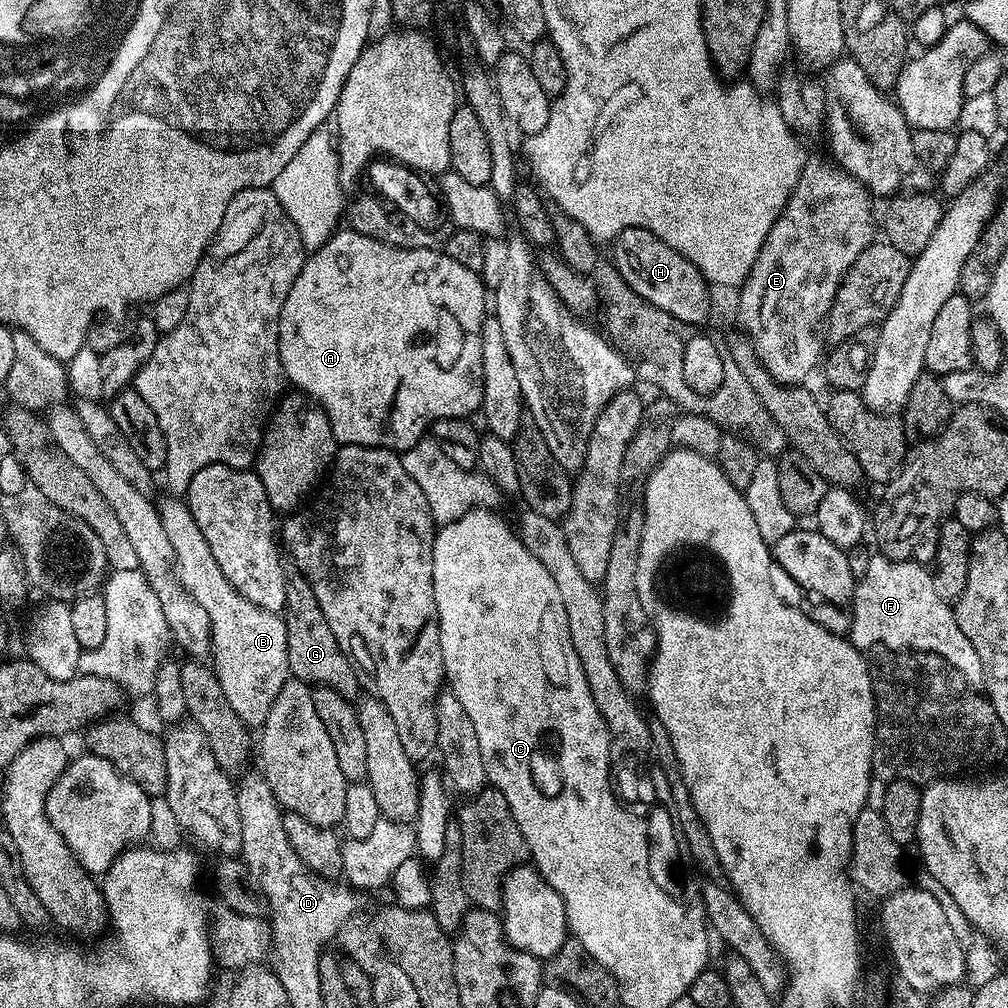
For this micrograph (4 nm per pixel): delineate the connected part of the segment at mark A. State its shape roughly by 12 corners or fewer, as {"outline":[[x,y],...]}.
{"outline":[[337,230],[278,322],[337,445],[484,403],[481,277]]}

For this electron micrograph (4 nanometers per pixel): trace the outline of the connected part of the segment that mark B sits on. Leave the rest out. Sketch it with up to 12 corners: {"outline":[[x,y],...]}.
{"outline":[[187,503],[158,504],[211,667],[259,729],[290,678],[284,617],[226,582]]}

